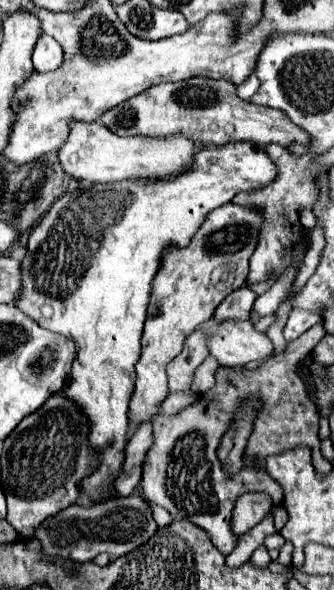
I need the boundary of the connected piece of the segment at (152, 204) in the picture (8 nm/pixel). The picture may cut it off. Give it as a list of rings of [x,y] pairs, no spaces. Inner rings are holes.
[[[229,142],[223,146],[201,148],[193,156],[191,168],[171,180],[121,180],[117,184],[95,184],[81,192],[67,192],[51,206],[43,220],[31,228],[27,256],[21,264],[23,296],[17,306],[43,328],[75,342],[77,366],[71,370],[65,394],[75,400],[89,418],[91,446],[101,450],[99,468],[81,484],[83,492],[89,492],[91,500],[101,502],[107,498],[107,490],[121,472],[129,430],[127,410],[135,386],[135,364],[141,352],[147,300],[151,296],[151,282],[159,270],[163,252],[171,246],[185,248],[195,230],[203,224],[207,212],[231,202],[237,192],[253,192],[263,188],[273,178],[275,164],[263,148],[255,148],[253,142]]]

